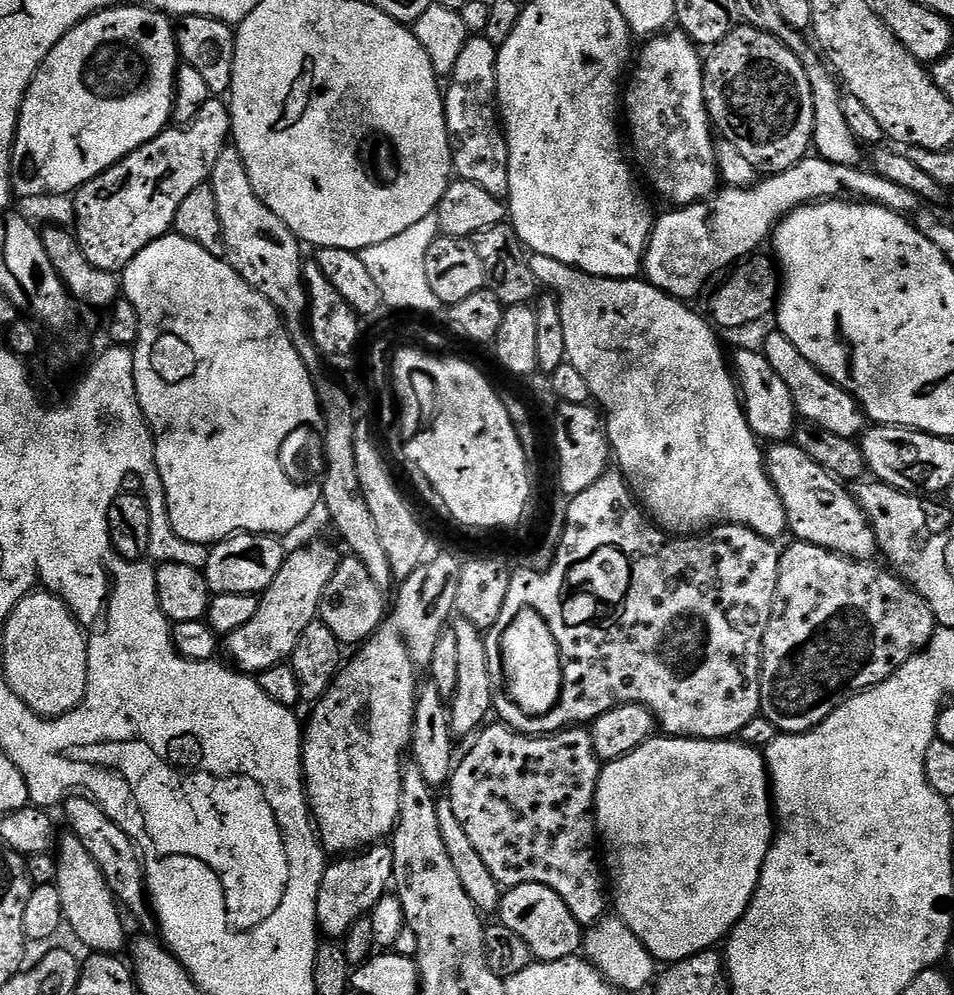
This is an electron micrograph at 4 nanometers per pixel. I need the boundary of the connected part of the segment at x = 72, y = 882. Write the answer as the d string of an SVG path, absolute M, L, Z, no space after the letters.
M71 834L63 836L59 837L54 855L56 857L55 885L62 898L64 924L72 927L73 934L92 952L123 953L126 940L124 944L124 920L120 917L121 905L113 896L106 878L102 878L102 870L98 870L98 862L90 858L86 846L82 846L77 836Z

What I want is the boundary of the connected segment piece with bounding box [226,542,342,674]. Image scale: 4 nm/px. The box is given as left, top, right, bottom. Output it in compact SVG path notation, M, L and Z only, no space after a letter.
M326 542L308 544L285 557L278 577L260 596L258 614L246 626L234 630L226 637L226 652L233 665L245 674L259 674L274 666L291 661L294 646L302 638L302 630L320 615L322 594L337 572L342 559L332 545Z

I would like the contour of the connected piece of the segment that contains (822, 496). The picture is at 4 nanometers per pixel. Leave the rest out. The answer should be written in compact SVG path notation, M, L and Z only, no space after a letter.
M776 442L771 445L772 449L767 449L766 452L766 467L768 469L768 476L772 479L772 484L775 485L776 491L780 493L780 500L784 504L784 511L787 512L788 518L790 521L790 532L797 541L803 542L805 544L817 544L818 546L822 546L823 548L828 548L832 552L841 552L843 556L853 556L856 560L872 560L874 554L872 551L877 551L878 548L878 535L876 533L875 527L872 521L869 519L868 513L864 511L863 508L860 507L860 503L856 501L855 495L851 491L848 492L843 483L837 480L832 473L828 472L822 466L818 466L818 462L814 462L809 458L800 447L797 446L794 442Z

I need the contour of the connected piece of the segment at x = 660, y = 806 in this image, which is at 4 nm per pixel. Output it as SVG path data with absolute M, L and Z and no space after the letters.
M657 734L642 746L638 746L638 750L617 760L609 760L601 767L596 791L596 831L606 853L606 872L610 877L610 900L614 905L615 915L619 916L622 922L626 922L630 930L634 930L638 942L646 946L646 950L656 961L671 966L679 960L689 960L691 956L697 956L700 952L715 949L716 943L719 940L721 943L727 937L732 927L740 921L742 914L750 906L754 898L754 890L760 881L762 866L766 862L766 854L772 845L774 801L770 795L770 777L765 753L759 748L751 748L750 745L736 738L689 740L686 736Z

